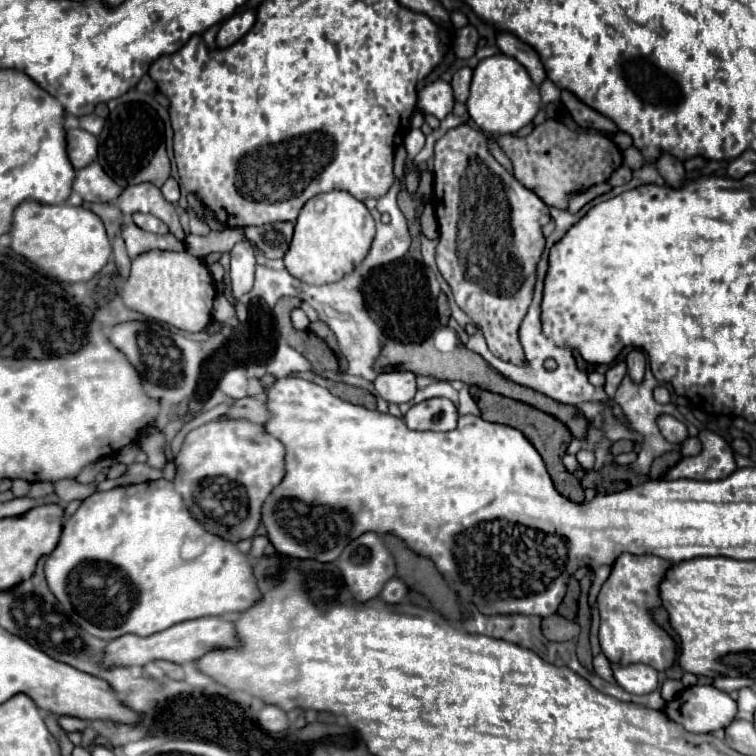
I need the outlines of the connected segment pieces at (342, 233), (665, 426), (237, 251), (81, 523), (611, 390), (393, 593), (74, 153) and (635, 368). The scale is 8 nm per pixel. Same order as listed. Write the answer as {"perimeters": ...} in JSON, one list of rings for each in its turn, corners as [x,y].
{"perimeters":[[[[330,191],[312,197],[300,211],[292,243],[284,255],[284,265],[296,279],[308,285],[340,281],[364,261],[376,235],[374,219],[366,205],[346,191]]],[[[660,415],[660,417],[656,419],[656,423],[658,423],[658,427],[660,427],[662,435],[664,435],[668,441],[676,443],[676,445],[680,445],[680,443],[688,437],[686,425],[684,425],[682,421],[674,419],[672,415]]],[[[240,241],[234,245],[230,251],[232,255],[232,267],[230,267],[230,277],[232,277],[232,295],[240,299],[242,293],[248,293],[254,283],[254,267],[256,267],[256,253],[250,247],[248,241]]],[[[158,479],[158,481],[146,481],[146,483],[138,483],[138,485],[124,485],[124,487],[114,487],[110,491],[98,491],[92,493],[90,497],[86,497],[78,511],[64,523],[62,527],[62,535],[60,541],[56,545],[56,549],[48,555],[46,565],[44,565],[44,573],[46,573],[46,581],[50,591],[56,595],[56,599],[62,603],[64,611],[68,613],[68,617],[80,625],[84,631],[88,631],[90,635],[110,641],[116,639],[120,635],[126,633],[134,633],[140,637],[164,631],[176,623],[188,621],[188,619],[198,619],[198,617],[210,617],[210,615],[232,615],[232,613],[242,613],[248,607],[252,607],[254,603],[260,601],[260,589],[256,585],[256,577],[252,575],[252,561],[246,553],[238,551],[238,547],[218,535],[208,533],[196,519],[192,519],[190,511],[184,507],[184,501],[180,499],[180,493],[176,493],[174,489],[170,489],[172,483],[166,479]]],[[[624,361],[614,363],[614,365],[606,371],[606,385],[604,385],[604,389],[606,389],[606,393],[610,395],[610,399],[614,397],[614,393],[616,393],[616,389],[618,389],[620,381],[624,379],[624,375],[626,375],[626,363],[624,363]]],[[[392,577],[392,579],[386,583],[386,587],[384,587],[384,591],[382,591],[380,597],[382,597],[386,603],[400,603],[400,601],[404,599],[406,591],[408,591],[408,587],[404,585],[404,581],[398,579],[398,577]]],[[[68,129],[68,157],[74,169],[86,167],[88,163],[96,161],[98,157],[98,141],[92,133],[84,129]]],[[[632,349],[628,355],[626,355],[626,363],[628,363],[628,375],[640,383],[642,377],[644,377],[644,365],[646,365],[646,357],[640,349]]]]}

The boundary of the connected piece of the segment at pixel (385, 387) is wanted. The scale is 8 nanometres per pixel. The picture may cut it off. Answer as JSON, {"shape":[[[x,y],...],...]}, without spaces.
{"shape":[[[392,371],[380,373],[374,379],[374,387],[382,399],[388,403],[406,403],[414,399],[416,393],[416,375],[410,371]]]}

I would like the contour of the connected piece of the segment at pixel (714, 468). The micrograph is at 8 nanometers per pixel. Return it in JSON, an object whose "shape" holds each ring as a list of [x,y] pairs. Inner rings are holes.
{"shape":[[[710,429],[700,431],[702,453],[696,457],[682,457],[666,471],[662,479],[724,479],[738,467],[732,447]]]}

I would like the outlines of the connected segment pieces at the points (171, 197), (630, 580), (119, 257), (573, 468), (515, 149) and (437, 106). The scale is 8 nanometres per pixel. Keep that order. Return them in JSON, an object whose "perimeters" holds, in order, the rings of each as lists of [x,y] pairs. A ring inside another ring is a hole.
{"perimeters":[[[[172,177],[162,185],[162,193],[164,193],[164,197],[166,197],[168,201],[172,201],[172,203],[176,203],[176,201],[180,199],[180,187],[178,187],[178,183],[176,183]]],[[[620,553],[620,557],[612,565],[612,573],[606,579],[606,583],[600,589],[598,595],[598,611],[600,611],[600,647],[602,653],[612,663],[628,665],[628,663],[644,663],[654,667],[658,673],[670,669],[676,661],[676,641],[652,619],[652,609],[662,607],[660,599],[660,583],[666,579],[666,573],[672,569],[672,561],[660,559],[656,555],[632,555],[632,553]]],[[[116,237],[112,241],[112,249],[114,249],[114,263],[118,267],[118,273],[126,279],[130,275],[130,265],[132,265],[132,259],[128,257],[126,253],[126,247],[124,247],[124,241],[122,237]]],[[[565,454],[563,457],[563,463],[566,469],[568,469],[570,473],[574,473],[578,479],[582,479],[582,477],[584,477],[584,469],[582,469],[582,465],[576,461],[575,455]]],[[[548,119],[546,123],[534,127],[534,131],[526,137],[500,135],[496,137],[496,143],[512,161],[514,177],[524,187],[534,191],[548,207],[558,207],[562,211],[568,209],[570,195],[604,183],[622,165],[622,151],[606,135],[594,131],[576,133],[554,119]],[[554,147],[558,147],[558,151],[554,151]]],[[[438,79],[432,85],[424,87],[418,95],[418,107],[424,113],[430,113],[438,119],[444,119],[448,113],[452,113],[454,109],[454,95],[452,95],[452,87]]]]}

